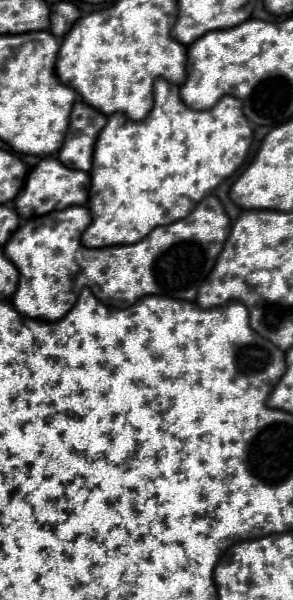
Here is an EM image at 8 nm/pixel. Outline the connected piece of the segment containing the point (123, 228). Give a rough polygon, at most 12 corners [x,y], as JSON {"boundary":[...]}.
{"boundary":[[240,98],[116,112],[90,170],[86,248],[186,218],[242,166]]}

